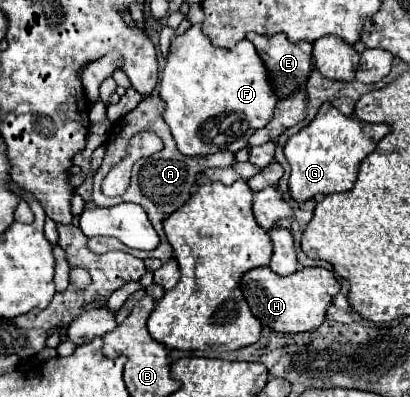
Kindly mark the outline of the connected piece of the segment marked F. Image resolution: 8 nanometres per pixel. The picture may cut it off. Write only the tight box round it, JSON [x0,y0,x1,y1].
[159,25,277,155]

